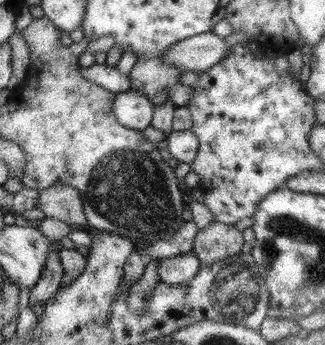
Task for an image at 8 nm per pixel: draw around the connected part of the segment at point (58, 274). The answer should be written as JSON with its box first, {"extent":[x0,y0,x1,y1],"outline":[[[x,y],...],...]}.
{"extent":[29,250,63,309],"outline":[[[59,250],[49,252],[41,277],[37,280],[35,286],[29,289],[29,292],[31,292],[29,293],[29,308],[32,309],[37,302],[45,305],[47,300],[51,300],[51,296],[55,296],[55,292],[61,286],[61,277],[63,277],[63,266],[61,266]]]}

